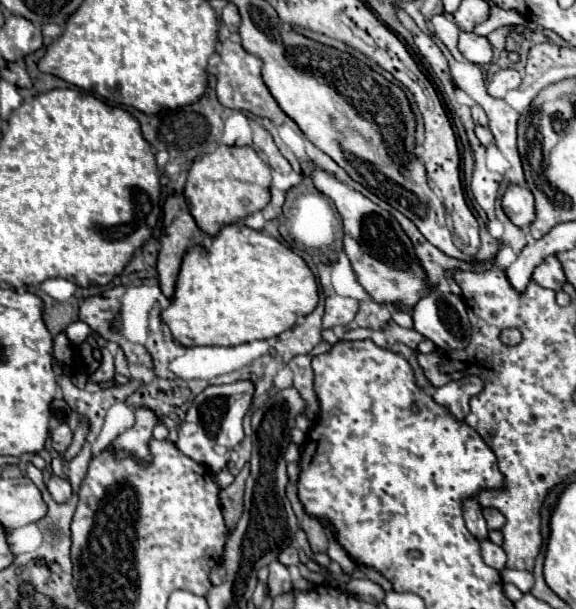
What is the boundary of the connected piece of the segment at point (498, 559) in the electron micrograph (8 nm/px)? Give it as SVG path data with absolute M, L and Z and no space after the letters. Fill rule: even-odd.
M490 539L484 541L484 545L480 545L480 547L482 547L482 559L488 567L492 567L496 571L506 569L506 553L502 547L494 545Z

